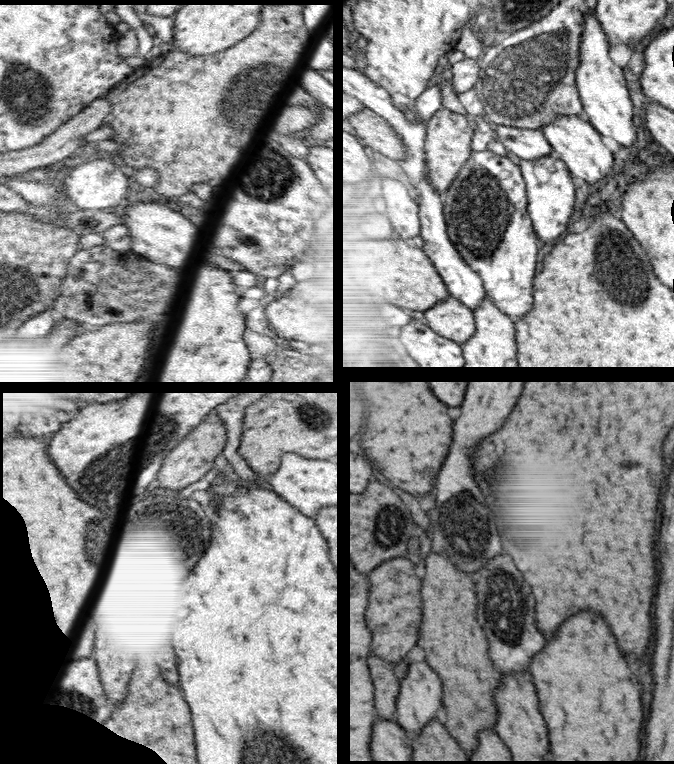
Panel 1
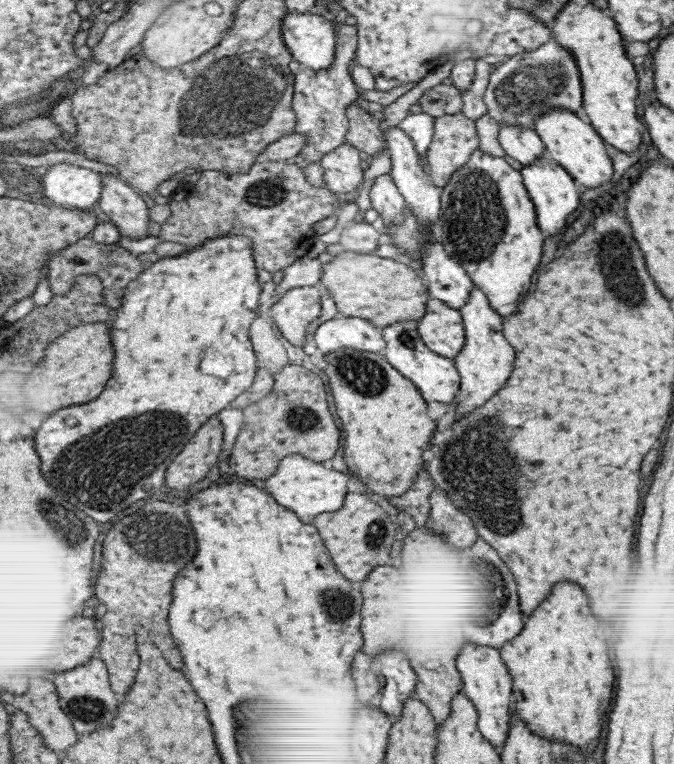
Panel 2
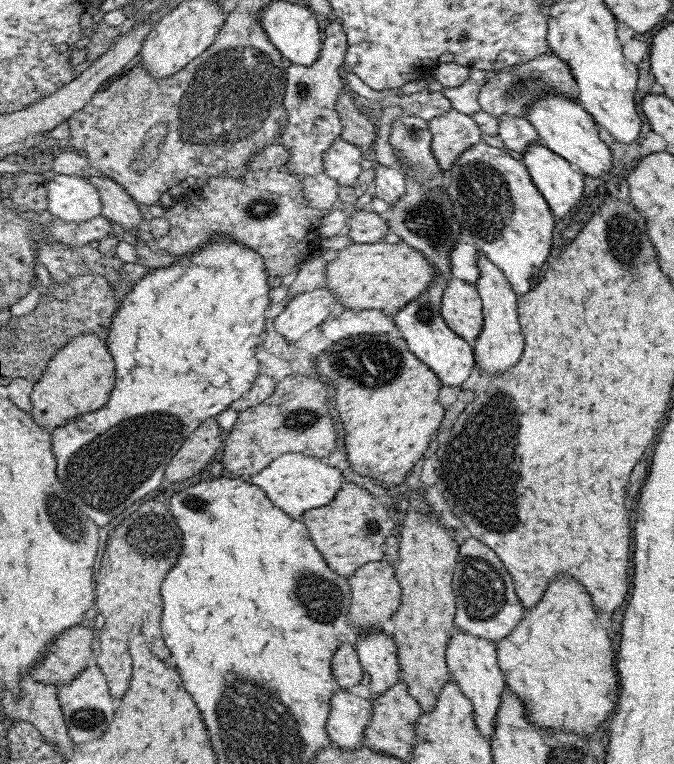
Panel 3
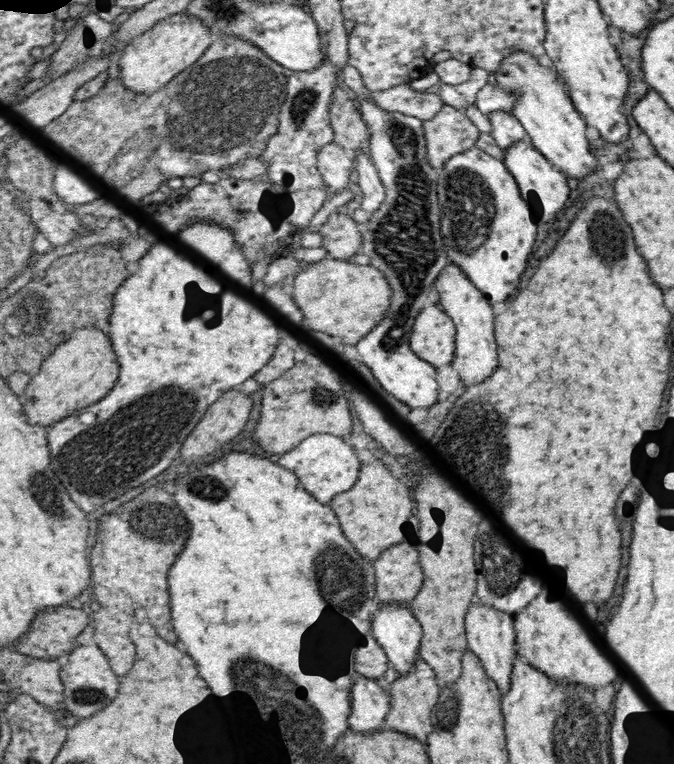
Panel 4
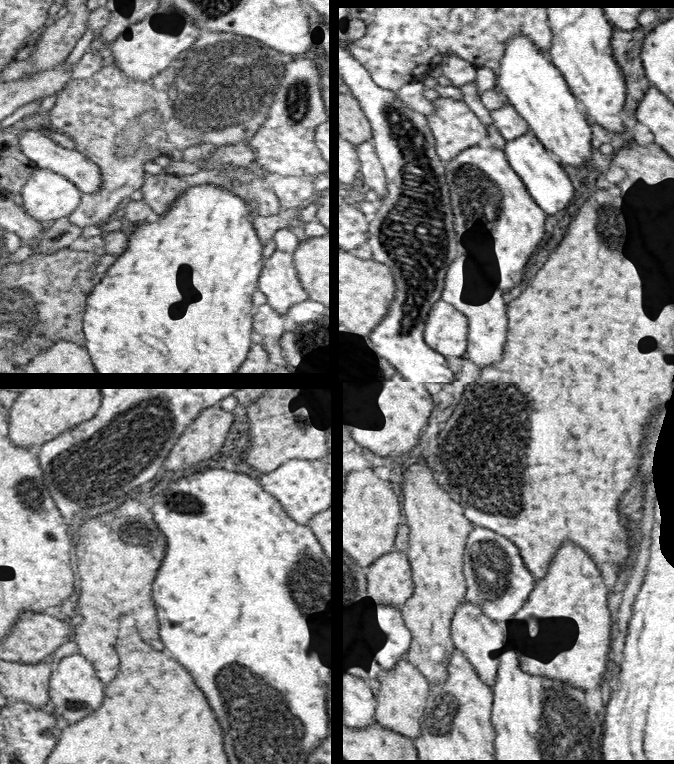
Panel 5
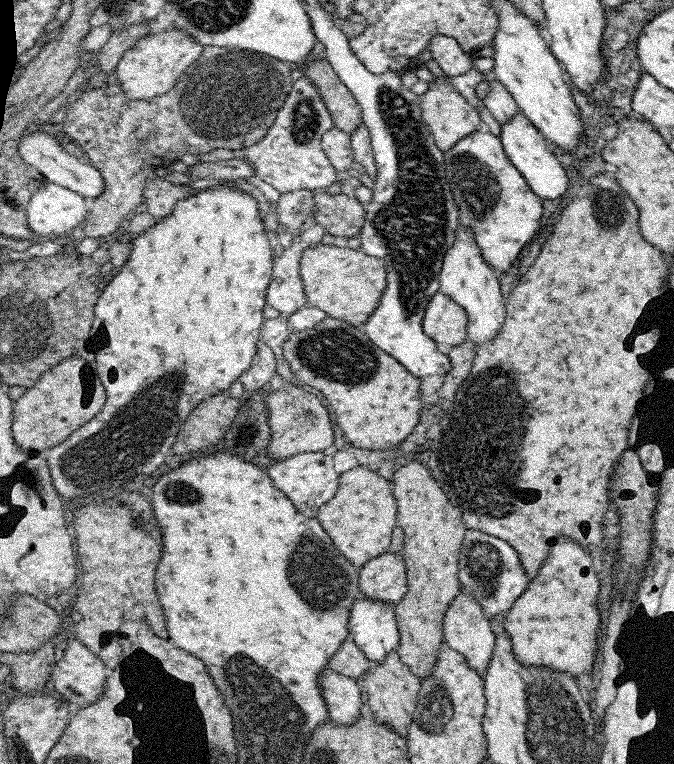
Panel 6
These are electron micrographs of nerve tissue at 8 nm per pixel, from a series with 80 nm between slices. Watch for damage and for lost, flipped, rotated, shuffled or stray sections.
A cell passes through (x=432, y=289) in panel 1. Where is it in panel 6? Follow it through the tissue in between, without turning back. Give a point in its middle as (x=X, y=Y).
(x=343, y=282)

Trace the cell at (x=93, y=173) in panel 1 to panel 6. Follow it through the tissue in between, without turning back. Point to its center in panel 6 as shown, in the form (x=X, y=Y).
(x=54, y=210)

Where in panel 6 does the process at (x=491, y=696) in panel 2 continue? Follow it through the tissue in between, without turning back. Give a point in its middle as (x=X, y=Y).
(x=466, y=630)

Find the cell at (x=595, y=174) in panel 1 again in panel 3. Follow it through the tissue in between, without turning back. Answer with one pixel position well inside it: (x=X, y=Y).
(x=565, y=129)

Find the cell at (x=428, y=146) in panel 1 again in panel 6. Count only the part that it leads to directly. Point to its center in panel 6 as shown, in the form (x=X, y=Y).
(x=448, y=115)

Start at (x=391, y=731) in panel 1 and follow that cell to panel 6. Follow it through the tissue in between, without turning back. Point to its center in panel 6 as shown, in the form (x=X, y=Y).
(x=343, y=695)

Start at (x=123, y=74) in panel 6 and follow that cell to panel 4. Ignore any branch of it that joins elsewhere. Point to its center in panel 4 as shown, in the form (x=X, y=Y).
(x=151, y=62)

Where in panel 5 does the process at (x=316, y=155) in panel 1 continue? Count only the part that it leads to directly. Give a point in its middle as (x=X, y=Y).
(x=343, y=157)

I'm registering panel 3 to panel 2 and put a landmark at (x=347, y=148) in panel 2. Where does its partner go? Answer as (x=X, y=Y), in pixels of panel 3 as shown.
(x=345, y=148)

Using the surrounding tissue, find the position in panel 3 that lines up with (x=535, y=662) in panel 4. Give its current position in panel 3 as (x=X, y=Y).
(x=519, y=682)

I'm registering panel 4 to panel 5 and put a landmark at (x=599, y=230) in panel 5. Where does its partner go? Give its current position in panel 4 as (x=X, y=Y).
(x=591, y=230)

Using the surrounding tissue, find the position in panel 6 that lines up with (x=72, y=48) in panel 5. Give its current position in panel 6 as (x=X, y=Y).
(x=81, y=58)

